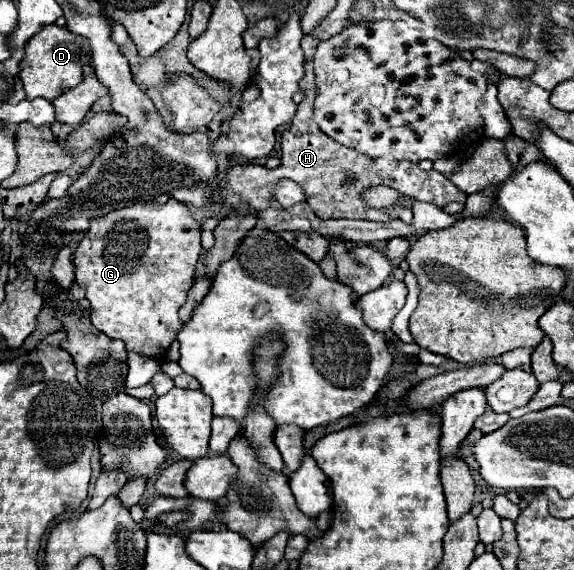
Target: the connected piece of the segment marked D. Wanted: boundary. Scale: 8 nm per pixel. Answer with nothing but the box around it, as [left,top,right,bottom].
[20,23,90,101]

